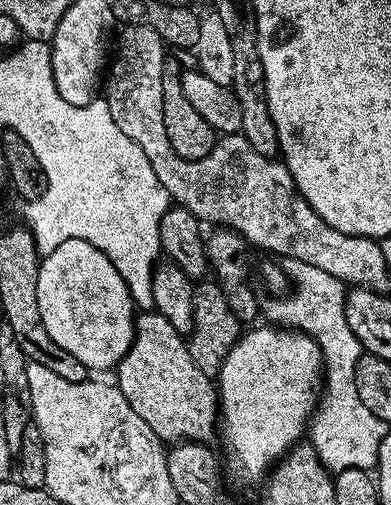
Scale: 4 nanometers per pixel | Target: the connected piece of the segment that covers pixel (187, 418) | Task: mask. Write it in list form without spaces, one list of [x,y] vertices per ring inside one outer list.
[[[155,313],[136,315],[136,336],[114,374],[120,392],[130,401],[130,409],[134,409],[165,444],[211,440],[216,431],[217,384],[194,365],[185,336],[180,335],[166,317]]]

